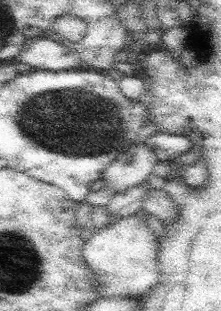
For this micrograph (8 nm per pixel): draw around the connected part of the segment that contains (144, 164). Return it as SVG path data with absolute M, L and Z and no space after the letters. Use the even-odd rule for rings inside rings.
M136 141L105 169L103 180L115 189L116 194L123 192L145 182L158 161L155 149L150 149L144 141Z

